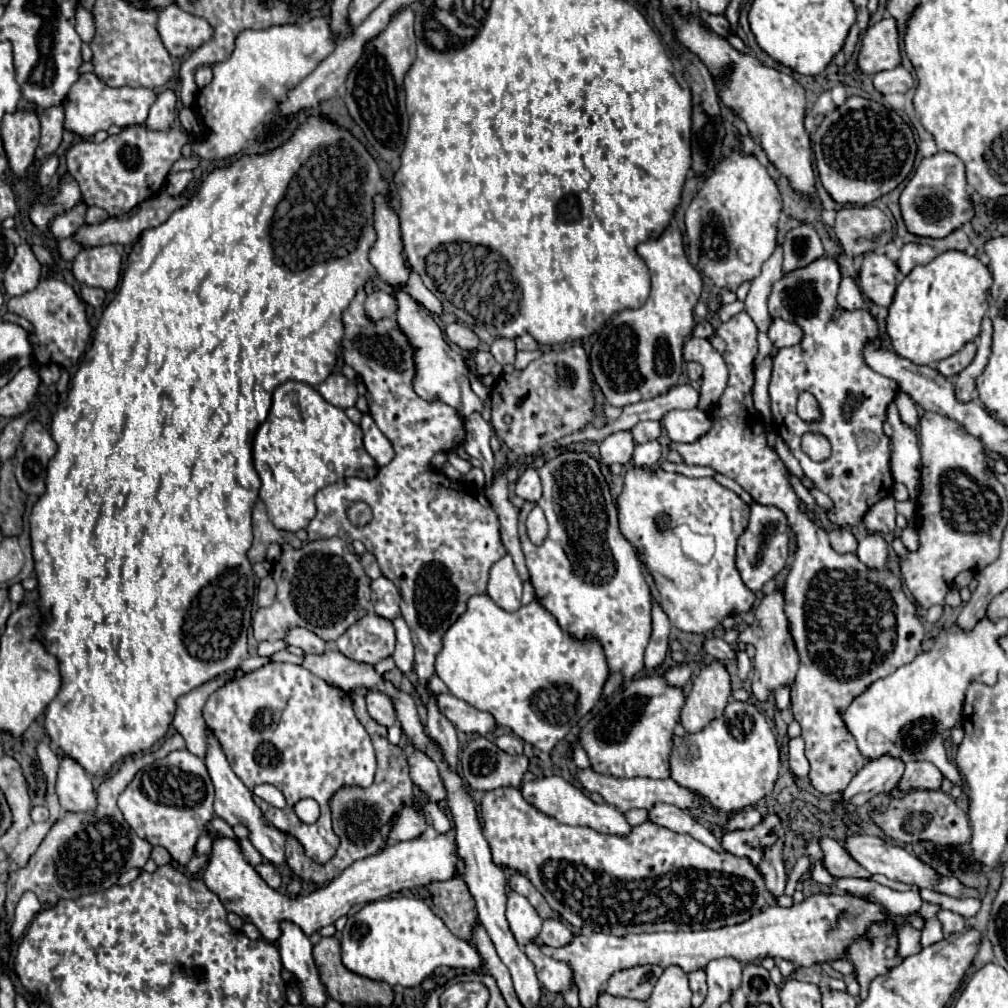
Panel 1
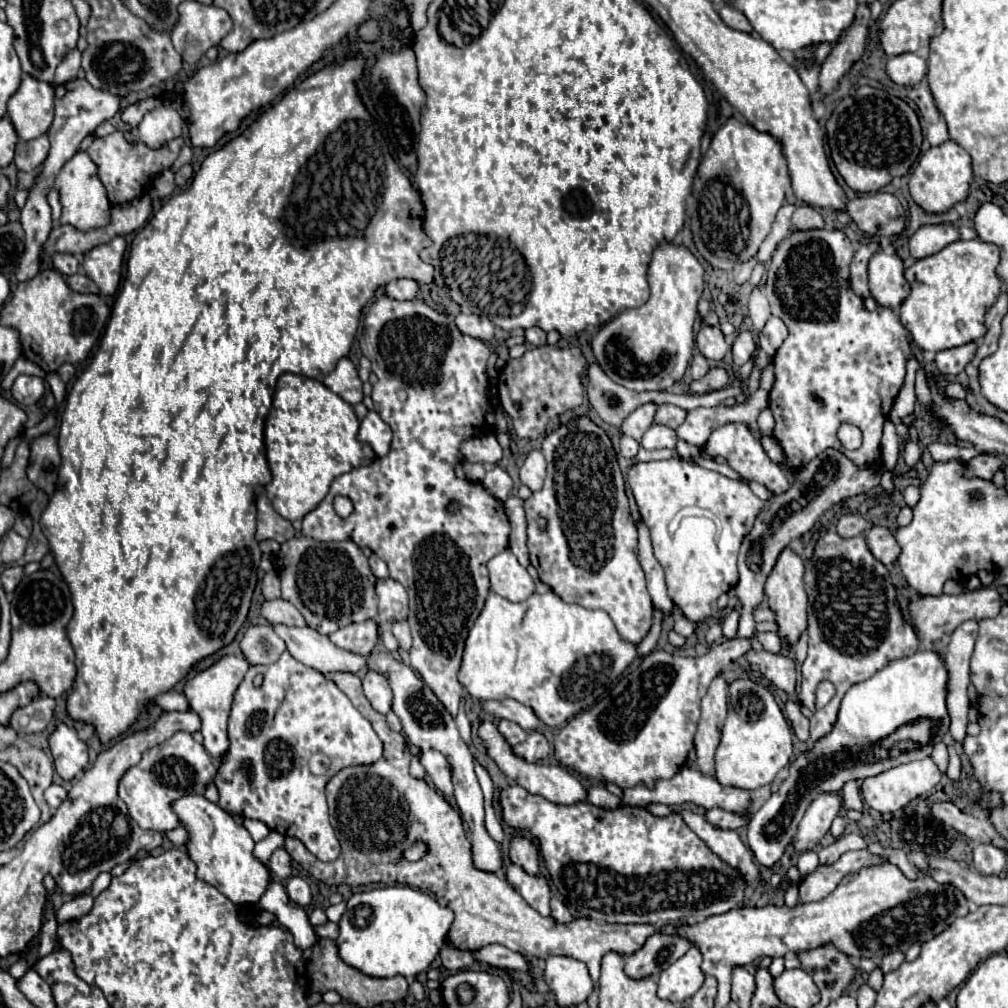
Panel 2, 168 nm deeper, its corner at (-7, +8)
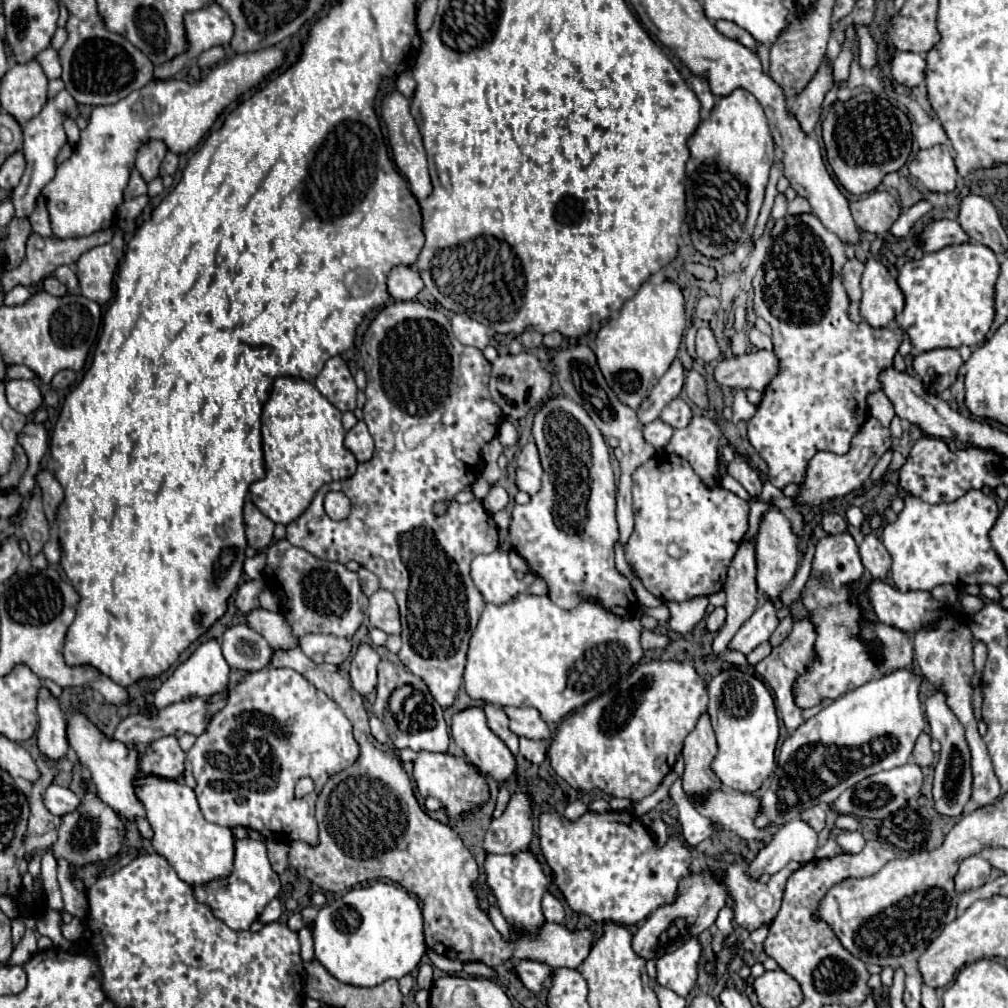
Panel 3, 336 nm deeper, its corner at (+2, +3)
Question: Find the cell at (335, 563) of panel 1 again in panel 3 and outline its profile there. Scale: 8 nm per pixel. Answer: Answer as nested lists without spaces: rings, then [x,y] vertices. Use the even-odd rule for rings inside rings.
[[[285,539],[277,541],[273,553],[267,553],[267,567],[263,571],[265,583],[279,595],[283,603],[283,615],[293,627],[297,637],[307,633],[333,633],[339,637],[353,637],[365,619],[367,597],[361,591],[357,573],[349,571],[343,563],[321,561],[311,553],[289,545]]]

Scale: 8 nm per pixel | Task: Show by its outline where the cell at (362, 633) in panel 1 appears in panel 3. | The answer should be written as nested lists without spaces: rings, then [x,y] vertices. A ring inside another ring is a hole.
[[[305,635],[299,639],[301,651],[315,663],[341,665],[351,655],[351,639],[337,635]]]

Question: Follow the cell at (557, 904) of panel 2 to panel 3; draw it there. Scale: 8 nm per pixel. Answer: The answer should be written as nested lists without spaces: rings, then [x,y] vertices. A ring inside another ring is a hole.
[[[545,893],[545,897],[543,897],[543,915],[551,923],[561,923],[565,917],[563,905],[551,893]]]

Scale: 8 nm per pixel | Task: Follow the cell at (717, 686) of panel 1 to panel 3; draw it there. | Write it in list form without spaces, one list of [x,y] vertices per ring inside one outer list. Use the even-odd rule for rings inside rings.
[[[703,713],[695,729],[687,735],[683,747],[685,773],[683,773],[683,791],[691,795],[701,795],[705,791],[721,789],[721,781],[713,775],[709,763],[717,755],[715,731],[709,719],[709,713]]]

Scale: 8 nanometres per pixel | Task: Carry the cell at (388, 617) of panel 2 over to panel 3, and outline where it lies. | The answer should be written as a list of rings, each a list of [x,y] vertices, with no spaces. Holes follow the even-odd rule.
[[[379,589],[369,597],[369,621],[373,627],[385,631],[385,633],[399,633],[401,631],[401,623],[399,623],[399,607],[395,597],[385,591]]]

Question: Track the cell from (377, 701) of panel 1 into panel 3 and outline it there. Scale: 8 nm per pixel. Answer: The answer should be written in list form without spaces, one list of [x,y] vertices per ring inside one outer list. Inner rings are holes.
[[[359,645],[353,661],[351,661],[351,683],[355,687],[355,691],[361,697],[369,697],[375,691],[377,685],[377,663],[379,663],[379,655],[375,649],[367,647],[367,645]]]

